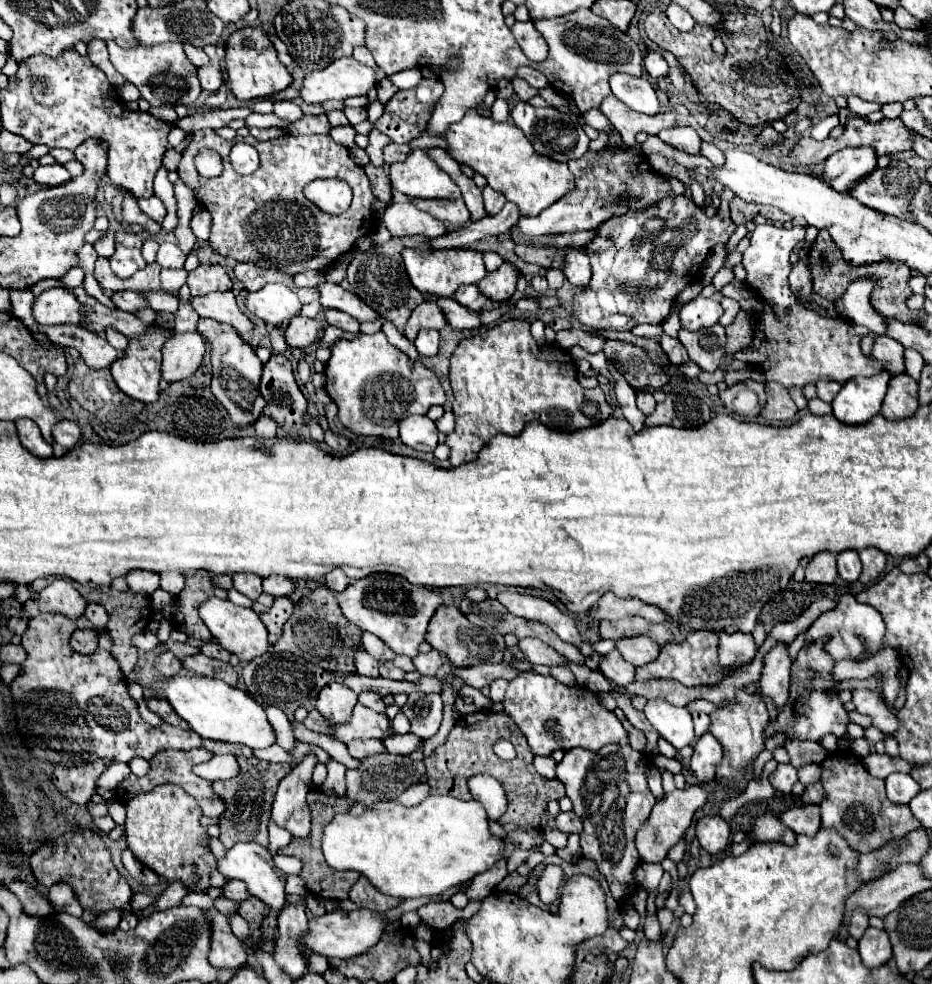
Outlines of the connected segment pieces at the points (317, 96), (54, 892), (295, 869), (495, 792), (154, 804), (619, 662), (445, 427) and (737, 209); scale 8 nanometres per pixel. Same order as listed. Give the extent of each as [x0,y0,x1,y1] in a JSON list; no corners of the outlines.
[[302,58,376,100],[48,884,82,916],[272,853,302,875],[468,774,506,820],[126,784,216,894],[598,650,636,686],[436,411,456,434],[730,196,762,224]]

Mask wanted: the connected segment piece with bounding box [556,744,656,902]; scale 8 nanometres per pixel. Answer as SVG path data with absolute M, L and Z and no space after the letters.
M608 744L598 752L572 748L556 766L556 778L566 786L566 796L572 800L574 812L584 824L580 834L582 856L598 864L616 902L626 900L638 888L634 870L642 862L634 846L634 836L656 804L646 782L648 766L640 766L640 760L644 760L644 754L636 754L628 744Z

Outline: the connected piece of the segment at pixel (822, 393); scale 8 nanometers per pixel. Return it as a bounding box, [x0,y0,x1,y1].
[816,380,842,402]

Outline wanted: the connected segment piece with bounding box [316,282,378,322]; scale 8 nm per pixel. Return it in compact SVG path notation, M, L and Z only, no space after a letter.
M320 282L316 286L318 294L320 294L320 304L324 308L336 308L336 310L342 310L346 314L350 314L352 318L360 320L360 322L366 322L366 320L376 320L378 314L368 308L356 294L344 290L342 286L338 284L332 284L332 282Z

